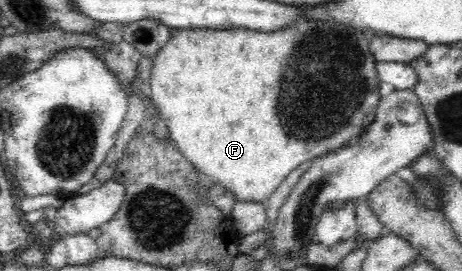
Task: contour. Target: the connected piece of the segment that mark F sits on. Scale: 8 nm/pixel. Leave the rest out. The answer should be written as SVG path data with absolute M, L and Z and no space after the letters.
M298 19L292 27L280 29L280 31L256 31L247 27L238 29L178 29L175 35L171 36L166 45L154 55L151 78L148 87L150 88L152 103L156 106L157 113L164 120L169 140L175 145L180 154L205 177L213 179L220 188L226 192L232 192L236 202L256 202L266 204L271 195L276 192L280 184L294 169L300 167L309 160L318 158L322 154L342 147L347 142L353 142L360 138L371 126L378 104L381 101L379 94L379 81L375 63L369 50L369 43L366 37L358 31L352 31L353 27L340 27L335 21L308 21Z

